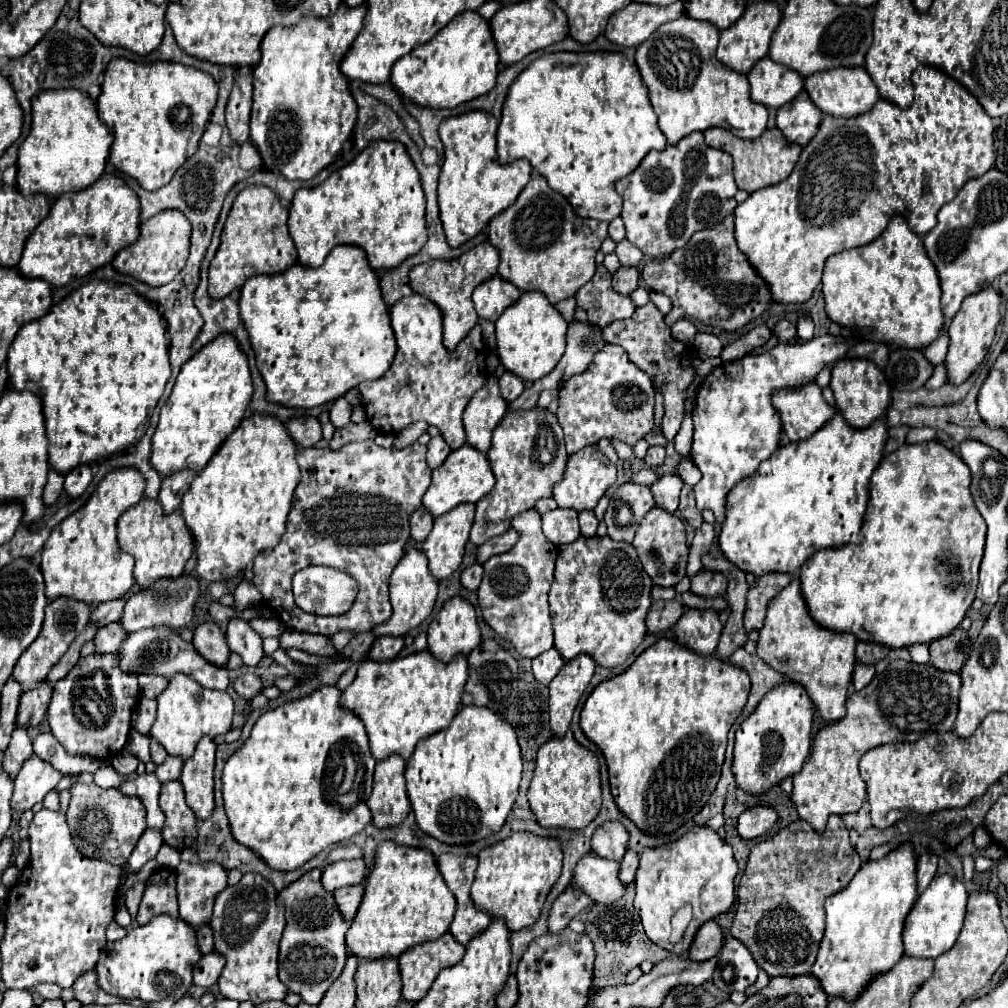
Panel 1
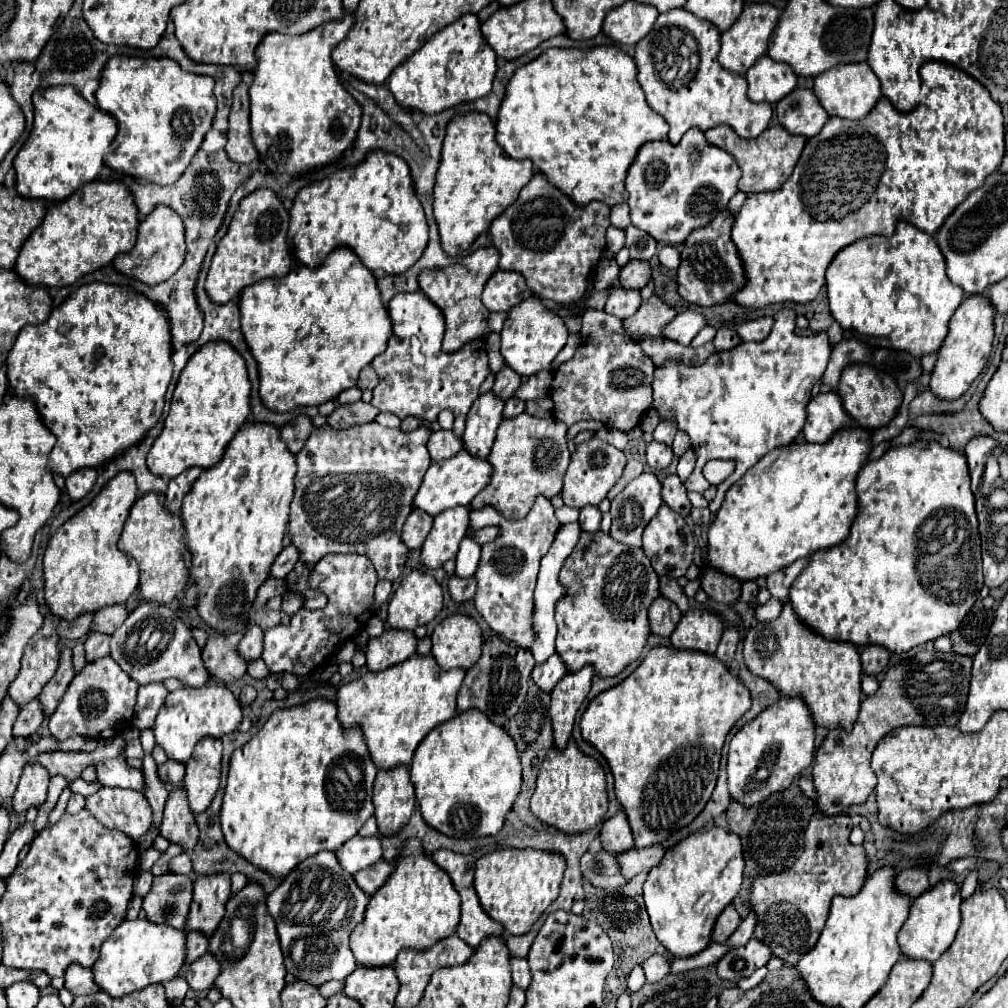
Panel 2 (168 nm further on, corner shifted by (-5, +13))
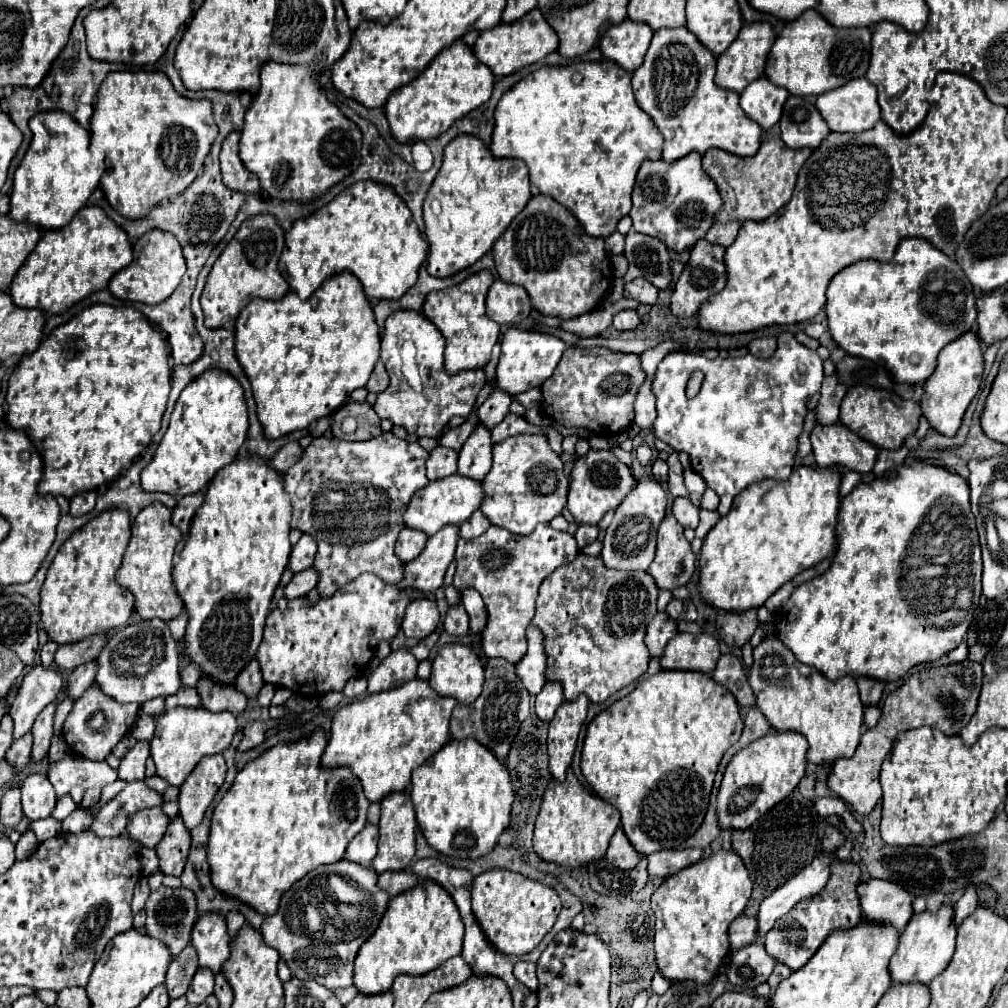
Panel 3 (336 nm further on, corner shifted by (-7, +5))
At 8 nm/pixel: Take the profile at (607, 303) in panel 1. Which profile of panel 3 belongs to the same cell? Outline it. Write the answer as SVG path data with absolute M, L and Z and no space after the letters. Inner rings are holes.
M623 309L619 311L615 317L613 317L613 327L619 329L619 331L625 331L625 329L637 329L639 325L639 315L635 309Z

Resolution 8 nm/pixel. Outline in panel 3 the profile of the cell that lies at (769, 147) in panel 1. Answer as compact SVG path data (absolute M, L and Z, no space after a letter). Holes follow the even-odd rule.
M769 139L761 143L761 149L753 157L729 155L721 149L709 149L703 155L703 169L713 177L723 195L723 209L717 215L719 223L727 221L747 221L747 219L767 219L777 209L789 203L797 173L809 159L811 149L789 149L781 139Z

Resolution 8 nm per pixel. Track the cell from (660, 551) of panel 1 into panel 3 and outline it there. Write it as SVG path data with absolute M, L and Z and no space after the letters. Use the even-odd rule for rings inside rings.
M669 513L657 531L657 553L649 567L649 575L659 589L675 589L687 585L695 573L695 553L683 535L683 527Z

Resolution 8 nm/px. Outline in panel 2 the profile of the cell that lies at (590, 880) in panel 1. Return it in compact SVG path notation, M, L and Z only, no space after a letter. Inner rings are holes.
M653 845L647 849L631 849L621 855L617 855L617 861L621 865L621 873L627 879L633 879L641 871L649 871L651 867L657 867L665 855L663 845Z

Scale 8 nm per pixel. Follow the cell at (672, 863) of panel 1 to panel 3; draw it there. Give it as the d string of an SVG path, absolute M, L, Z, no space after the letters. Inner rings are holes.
M715 851L709 857L667 877L651 895L655 913L657 967L667 979L695 979L709 983L729 951L727 927L741 915L751 897L751 879L735 851Z

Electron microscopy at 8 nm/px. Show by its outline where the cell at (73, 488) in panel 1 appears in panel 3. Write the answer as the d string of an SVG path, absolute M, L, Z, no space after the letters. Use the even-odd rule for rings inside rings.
M83 491L81 495L75 495L71 499L71 515L79 517L89 513L95 507L95 501L97 501L97 491Z

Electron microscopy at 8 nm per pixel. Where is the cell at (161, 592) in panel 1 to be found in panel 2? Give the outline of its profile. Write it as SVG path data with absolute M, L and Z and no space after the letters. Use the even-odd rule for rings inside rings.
M105 607L103 611L99 611L99 615L93 615L91 631L111 635L115 631L115 627L119 627L119 623L123 623L123 619L127 615L129 613L125 607Z

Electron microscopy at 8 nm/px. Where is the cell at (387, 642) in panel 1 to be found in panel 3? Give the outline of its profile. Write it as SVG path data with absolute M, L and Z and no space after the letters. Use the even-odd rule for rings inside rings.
M399 649L391 651L379 667L369 675L369 693L397 687L417 675L417 659L411 651Z

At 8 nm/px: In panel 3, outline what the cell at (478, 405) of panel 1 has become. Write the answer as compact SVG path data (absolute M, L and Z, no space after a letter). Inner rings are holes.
M475 427L471 437L461 447L457 471L475 481L483 481L491 469L491 447L491 429Z

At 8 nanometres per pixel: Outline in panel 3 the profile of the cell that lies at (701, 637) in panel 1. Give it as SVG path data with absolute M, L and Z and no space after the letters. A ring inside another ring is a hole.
M677 633L665 647L661 667L711 673L719 655L719 641L711 633Z

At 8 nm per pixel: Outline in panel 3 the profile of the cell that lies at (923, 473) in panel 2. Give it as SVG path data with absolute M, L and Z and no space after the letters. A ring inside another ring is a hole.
M913 459L907 465L891 469L883 477L873 479L871 483L861 483L859 489L861 493L857 493L857 487L855 487L849 495L841 499L839 525L837 525L839 545L837 545L837 555L831 567L823 575L799 585L791 593L789 601L779 609L777 613L779 617L775 617L775 633L795 653L795 657L801 663L823 671L823 675L827 675L829 679L837 679L841 675L853 675L853 677L867 675L881 681L895 681L901 675L905 675L913 665L923 663L923 661L937 661L941 655L949 653L965 639L969 623L973 621L973 611L979 607L979 597L981 597L983 563L981 563L979 537L977 537L975 517L969 505L969 485L961 475L945 471L945 467L937 467L921 459Z

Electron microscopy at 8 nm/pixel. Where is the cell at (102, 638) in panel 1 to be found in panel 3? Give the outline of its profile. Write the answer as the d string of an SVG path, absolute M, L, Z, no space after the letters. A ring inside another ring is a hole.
M93 659L89 663L83 663L81 667L77 667L71 673L71 677L69 677L69 697L71 699L79 699L85 693L85 689L93 683L93 679L97 675L97 667L99 667L99 663L97 663L97 659Z

